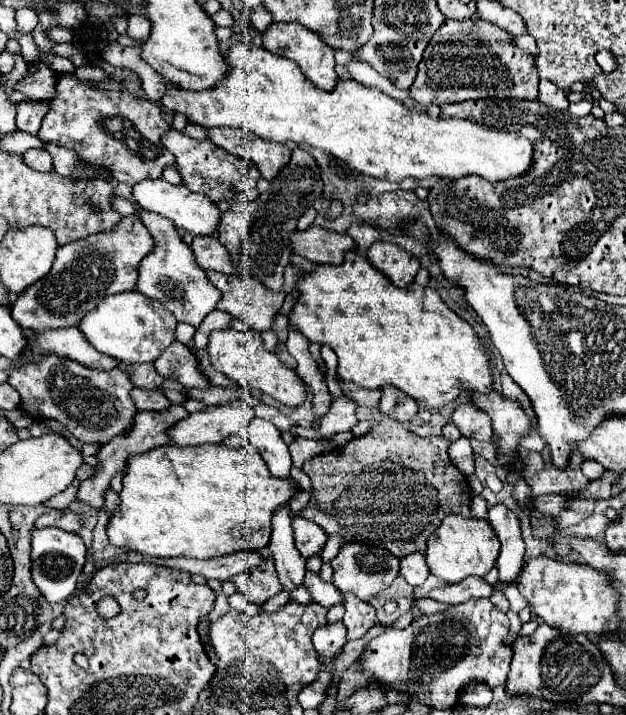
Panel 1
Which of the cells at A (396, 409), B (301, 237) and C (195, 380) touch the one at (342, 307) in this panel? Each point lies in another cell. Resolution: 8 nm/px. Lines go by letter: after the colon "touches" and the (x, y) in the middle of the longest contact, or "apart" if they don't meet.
A: touches (403, 392)
B: touches (338, 264)
C: apart

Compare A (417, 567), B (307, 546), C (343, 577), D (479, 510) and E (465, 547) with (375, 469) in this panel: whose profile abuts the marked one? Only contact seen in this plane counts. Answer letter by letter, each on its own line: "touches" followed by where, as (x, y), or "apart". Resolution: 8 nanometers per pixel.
A: touches (413, 552)
B: touches (315, 524)
C: touches (375, 545)
D: touches (469, 506)
E: touches (439, 525)

